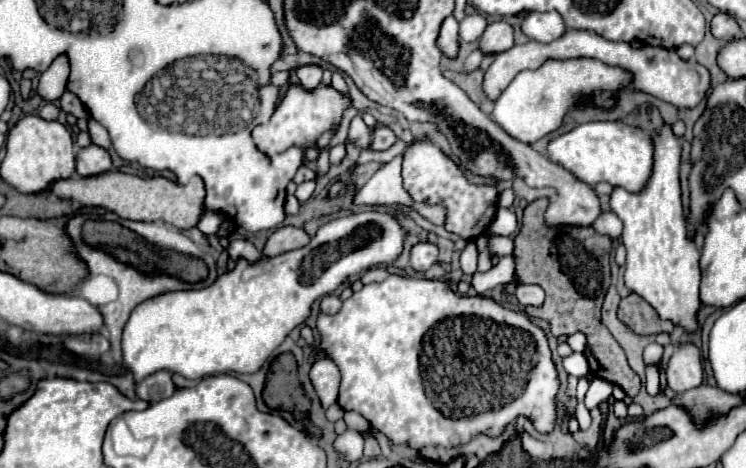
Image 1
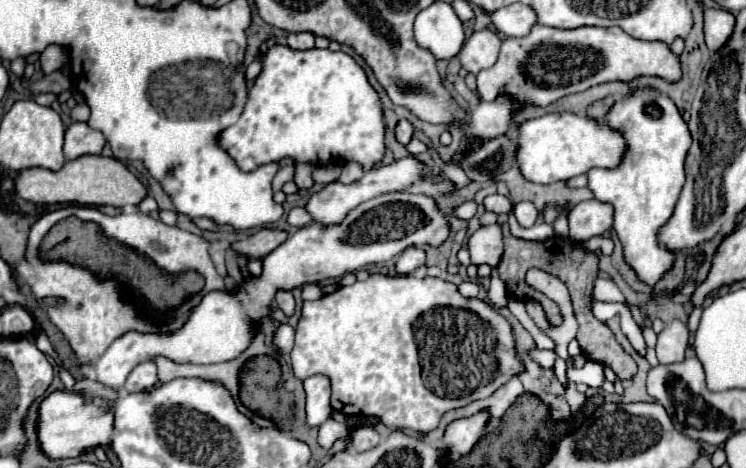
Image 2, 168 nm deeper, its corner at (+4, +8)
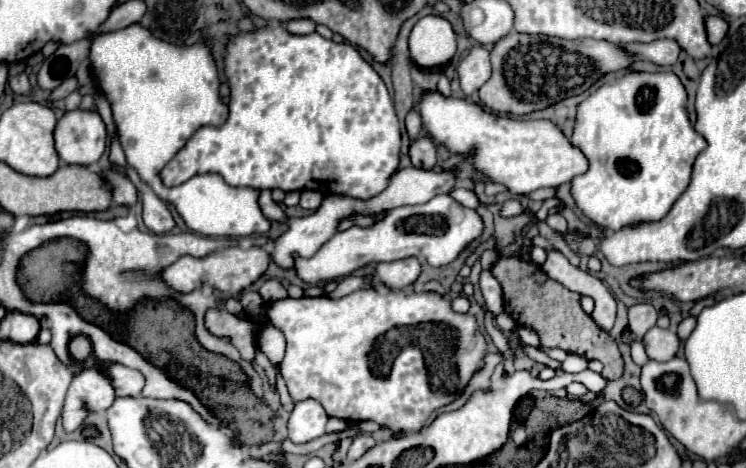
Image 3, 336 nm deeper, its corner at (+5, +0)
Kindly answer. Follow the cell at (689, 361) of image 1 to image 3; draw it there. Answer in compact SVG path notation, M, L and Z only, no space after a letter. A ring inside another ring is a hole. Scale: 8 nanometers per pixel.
M654 326L644 336L644 348L646 348L646 354L652 360L666 362L666 360L670 360L670 358L676 356L676 352L680 348L680 338L676 336L676 332L662 330L662 328Z

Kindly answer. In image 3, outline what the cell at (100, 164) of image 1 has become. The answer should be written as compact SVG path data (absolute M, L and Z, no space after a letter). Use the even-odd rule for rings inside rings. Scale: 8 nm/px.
M66 112L56 126L56 152L66 164L92 166L106 150L106 126L98 112Z

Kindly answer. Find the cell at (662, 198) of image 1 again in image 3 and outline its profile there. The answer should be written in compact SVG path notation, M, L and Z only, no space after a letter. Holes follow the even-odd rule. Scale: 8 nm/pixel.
M630 72L614 84L604 84L588 96L576 114L572 144L578 146L590 162L586 174L572 180L572 196L578 208L602 228L612 232L638 226L642 222L662 220L672 204L690 184L690 172L696 156L706 148L706 140L692 128L686 114L686 90L672 72Z

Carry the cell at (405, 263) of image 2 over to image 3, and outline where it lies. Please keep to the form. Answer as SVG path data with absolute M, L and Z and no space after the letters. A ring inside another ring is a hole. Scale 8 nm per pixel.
M404 258L396 262L382 262L376 266L376 276L392 290L400 290L412 284L420 274L420 262L416 258Z

